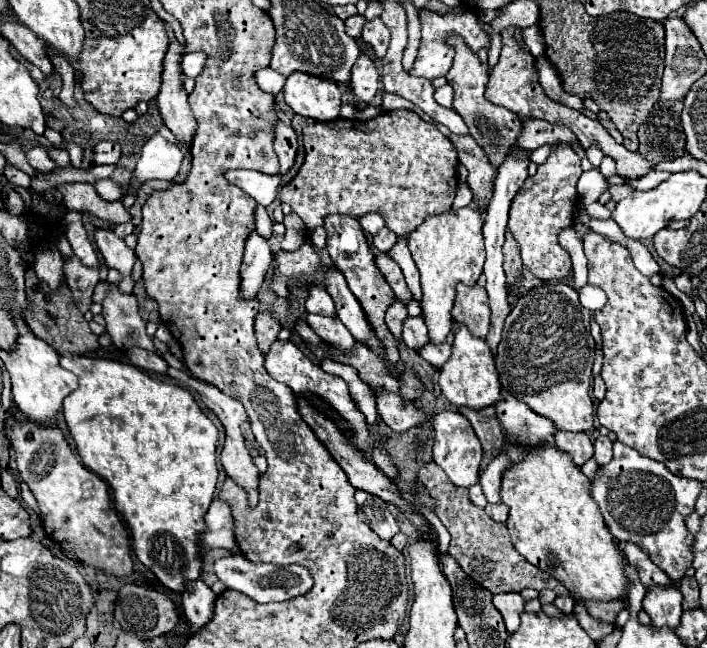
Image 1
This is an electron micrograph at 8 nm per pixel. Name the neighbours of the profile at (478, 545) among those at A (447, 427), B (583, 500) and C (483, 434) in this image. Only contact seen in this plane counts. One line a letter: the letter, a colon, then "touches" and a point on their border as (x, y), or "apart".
A: touches (448, 476)
B: touches (532, 563)
C: apart

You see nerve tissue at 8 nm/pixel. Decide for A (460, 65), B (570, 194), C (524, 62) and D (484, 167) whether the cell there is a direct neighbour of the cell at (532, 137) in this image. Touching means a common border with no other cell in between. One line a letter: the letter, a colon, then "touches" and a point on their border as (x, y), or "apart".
A: touches (520, 130)
B: touches (561, 141)
C: touches (553, 123)
D: apart

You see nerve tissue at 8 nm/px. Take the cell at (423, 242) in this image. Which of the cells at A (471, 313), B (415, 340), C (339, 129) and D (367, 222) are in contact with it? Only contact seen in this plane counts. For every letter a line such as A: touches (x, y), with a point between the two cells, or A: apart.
A: touches (455, 295)
B: touches (426, 327)
C: touches (426, 218)
D: apart

